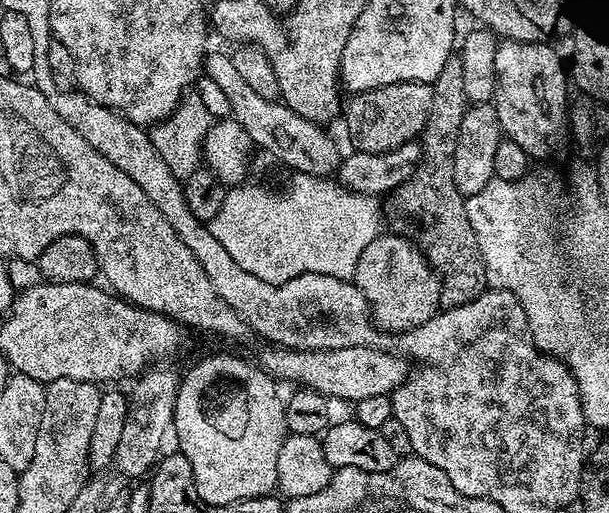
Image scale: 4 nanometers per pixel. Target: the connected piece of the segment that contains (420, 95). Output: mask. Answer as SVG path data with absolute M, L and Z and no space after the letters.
M392 83L379 89L356 92L343 111L349 135L357 142L356 150L383 153L414 142L425 127L432 96L432 83Z

